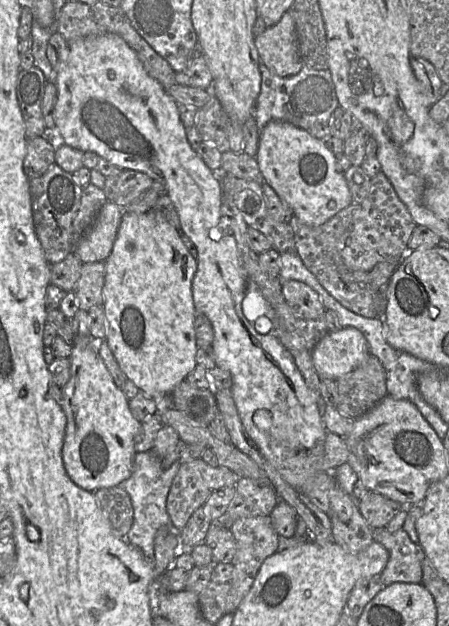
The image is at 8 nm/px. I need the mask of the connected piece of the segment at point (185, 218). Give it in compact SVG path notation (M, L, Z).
M105 33L68 43L69 55L64 68L54 75L57 102L54 119L63 143L91 151L122 170L145 173L164 186L181 223L182 232L197 249L197 270L192 281L196 312L204 314L214 331L211 347L216 366L232 376L231 392L242 423L264 457L292 487L300 487L322 471L327 429L319 410L319 395L311 391L292 355L272 335L260 334L244 316L242 302L247 294L248 278L242 266L230 218L222 214L222 184L220 178L193 150L186 135L176 101L163 86L144 69L135 51L117 34Z

